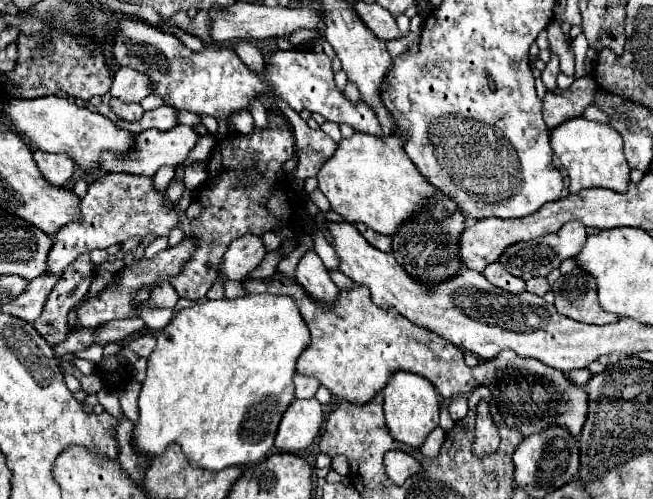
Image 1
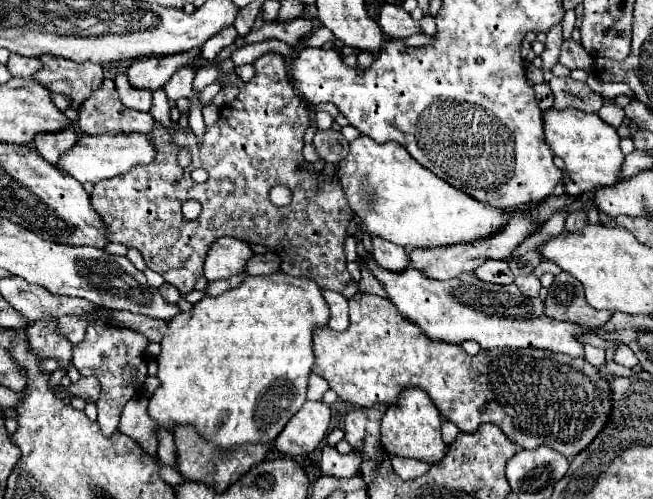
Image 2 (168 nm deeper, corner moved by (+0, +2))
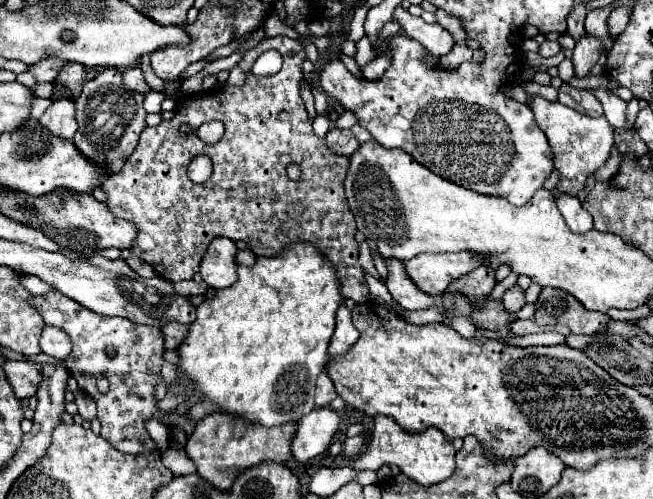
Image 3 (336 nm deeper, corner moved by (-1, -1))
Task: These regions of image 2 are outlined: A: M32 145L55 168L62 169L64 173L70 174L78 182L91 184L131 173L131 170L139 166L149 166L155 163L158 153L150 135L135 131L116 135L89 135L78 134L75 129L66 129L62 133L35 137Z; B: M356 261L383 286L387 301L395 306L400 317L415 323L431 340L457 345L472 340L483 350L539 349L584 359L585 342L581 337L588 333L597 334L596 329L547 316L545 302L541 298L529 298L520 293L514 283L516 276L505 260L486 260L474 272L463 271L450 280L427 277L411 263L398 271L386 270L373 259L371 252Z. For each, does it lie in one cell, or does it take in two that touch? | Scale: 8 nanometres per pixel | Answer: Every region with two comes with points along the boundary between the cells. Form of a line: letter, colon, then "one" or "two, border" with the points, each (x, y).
A: two, border (79, 134), (74, 146), (58, 161), (58, 167)
B: two, border (474, 272), (477, 277), (484, 281), (501, 284), (513, 283)

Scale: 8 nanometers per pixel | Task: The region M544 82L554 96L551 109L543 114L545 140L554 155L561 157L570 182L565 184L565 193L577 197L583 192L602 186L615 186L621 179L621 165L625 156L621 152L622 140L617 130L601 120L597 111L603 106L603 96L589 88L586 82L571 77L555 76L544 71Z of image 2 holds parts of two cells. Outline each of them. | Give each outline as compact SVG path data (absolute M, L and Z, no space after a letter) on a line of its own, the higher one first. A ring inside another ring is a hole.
M544 71L544 80L553 92L555 102L552 108L555 110L576 109L597 113L603 106L603 96L589 88L586 82L575 81L571 77L555 76L551 71Z
M548 109L543 114L545 140L554 155L561 157L570 182L565 184L565 193L577 197L583 192L602 186L615 186L621 179L621 165L625 156L621 152L622 140L617 130L601 120L597 113L581 110Z

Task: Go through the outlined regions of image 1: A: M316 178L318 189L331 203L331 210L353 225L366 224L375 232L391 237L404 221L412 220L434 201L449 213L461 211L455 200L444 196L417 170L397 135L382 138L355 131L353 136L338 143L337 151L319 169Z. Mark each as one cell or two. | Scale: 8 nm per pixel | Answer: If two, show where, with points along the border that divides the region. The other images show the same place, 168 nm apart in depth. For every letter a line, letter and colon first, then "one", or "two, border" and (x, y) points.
A: one

